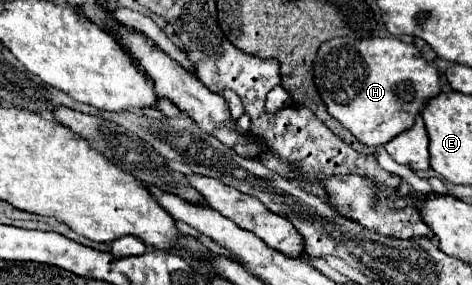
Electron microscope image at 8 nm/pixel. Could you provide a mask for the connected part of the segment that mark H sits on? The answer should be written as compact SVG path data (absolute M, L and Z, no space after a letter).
M334 38L326 42L314 60L314 82L328 108L328 112L342 122L362 144L384 146L404 130L416 124L416 116L422 112L424 102L440 94L440 76L430 66L414 44L406 44L398 38Z

